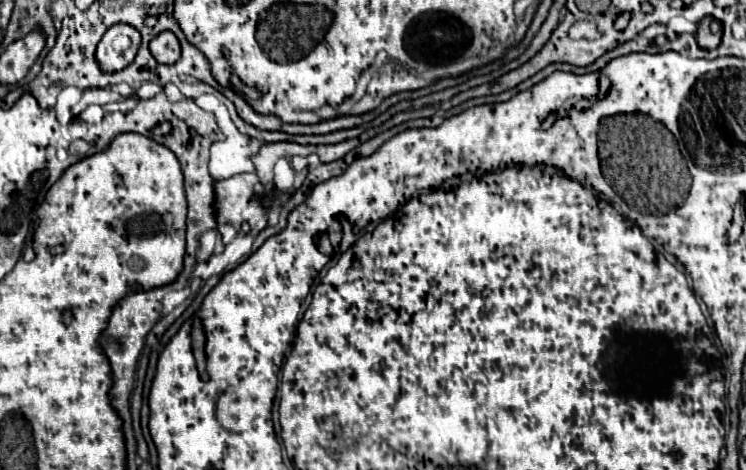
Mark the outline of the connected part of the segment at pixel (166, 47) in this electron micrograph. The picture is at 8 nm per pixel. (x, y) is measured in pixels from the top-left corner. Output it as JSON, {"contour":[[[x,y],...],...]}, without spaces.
{"contour":[[[171,31],[159,33],[159,35],[149,43],[149,49],[151,49],[153,57],[155,57],[159,63],[165,63],[165,65],[173,65],[173,63],[177,63],[179,57],[181,57],[181,45],[179,45],[177,37],[175,37]]]}

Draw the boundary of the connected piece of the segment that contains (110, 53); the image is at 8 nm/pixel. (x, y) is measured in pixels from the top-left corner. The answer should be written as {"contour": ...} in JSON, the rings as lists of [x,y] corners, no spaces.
{"contour":[[[119,23],[107,29],[101,43],[97,45],[97,61],[103,71],[121,71],[125,65],[133,63],[137,49],[141,45],[141,35],[131,25]]]}

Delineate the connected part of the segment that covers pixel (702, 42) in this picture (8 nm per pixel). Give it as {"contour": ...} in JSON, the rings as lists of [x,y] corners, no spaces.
{"contour":[[[705,17],[705,19],[699,23],[697,35],[695,35],[699,47],[703,47],[703,49],[717,49],[719,43],[721,43],[721,37],[711,33],[711,23],[713,23],[713,17]]]}

